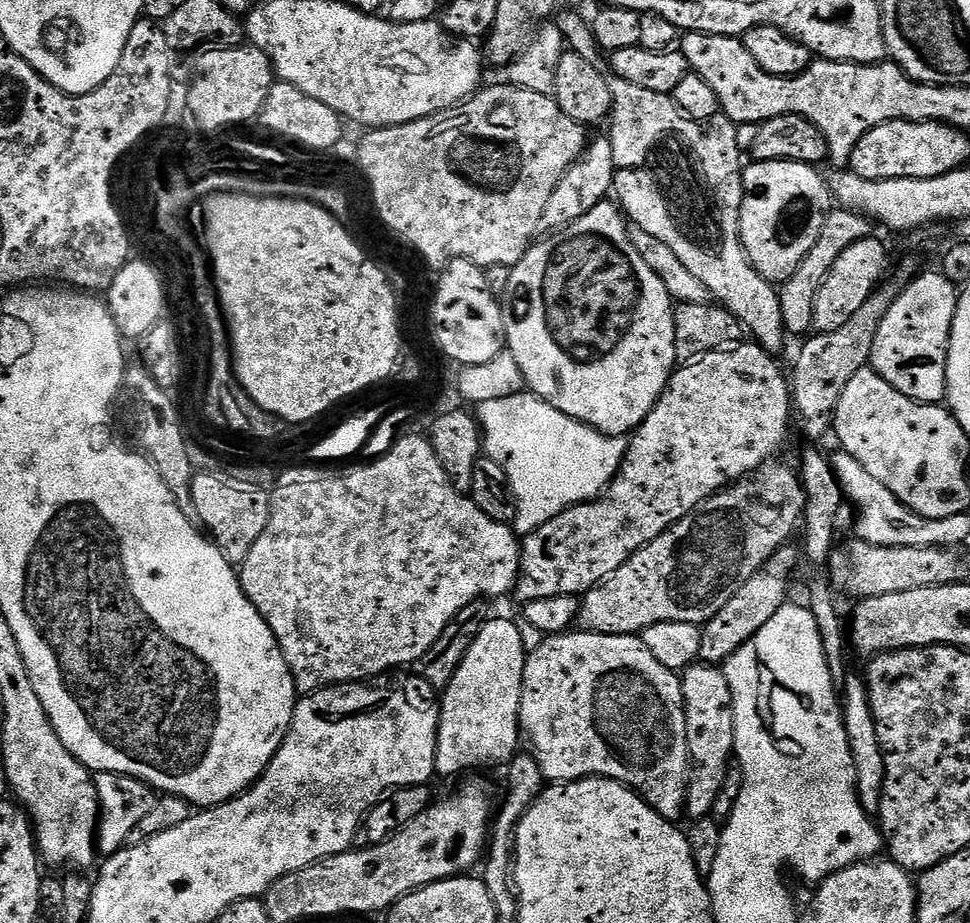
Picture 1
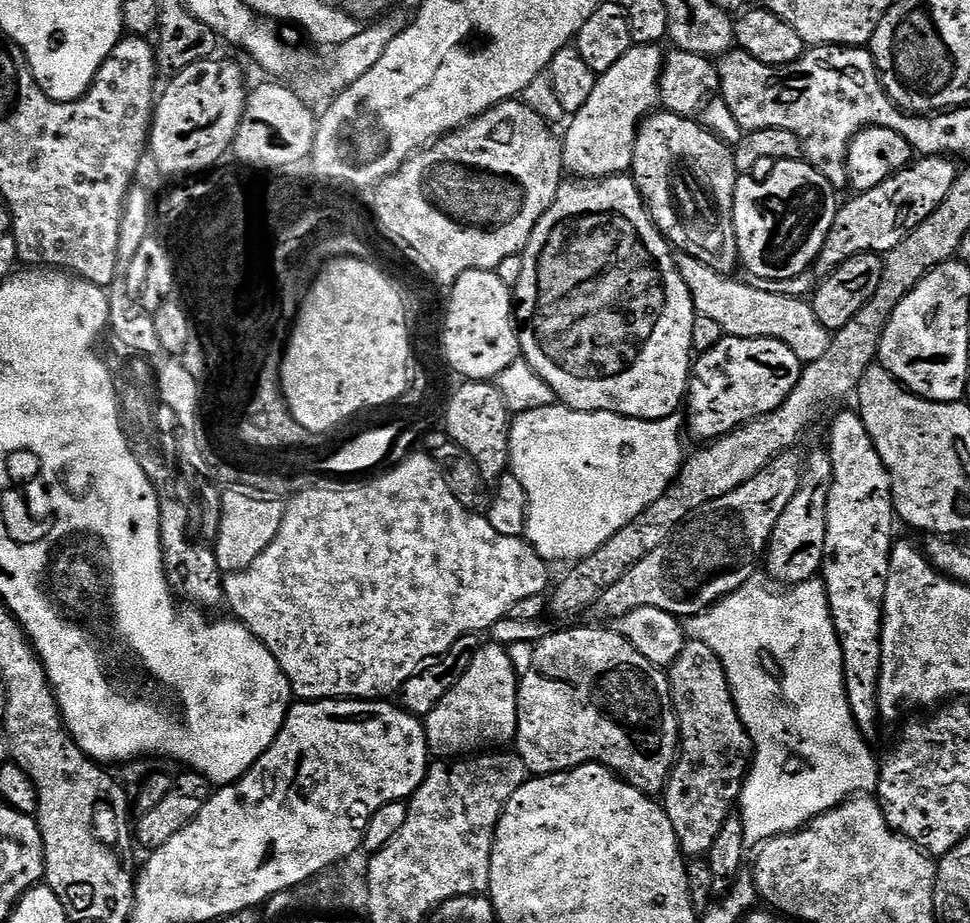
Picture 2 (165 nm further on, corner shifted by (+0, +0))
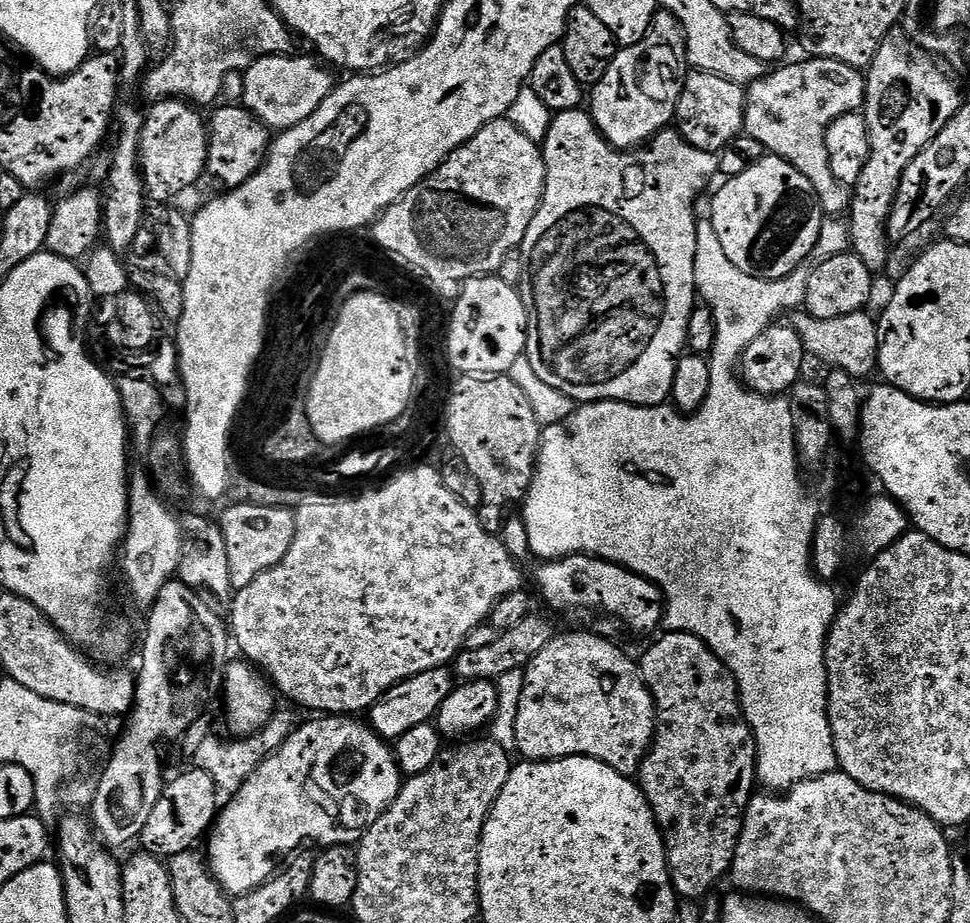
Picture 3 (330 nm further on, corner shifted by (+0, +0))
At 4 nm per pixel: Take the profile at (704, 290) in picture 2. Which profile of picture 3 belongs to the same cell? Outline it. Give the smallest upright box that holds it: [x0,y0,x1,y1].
[790,310,880,378]

